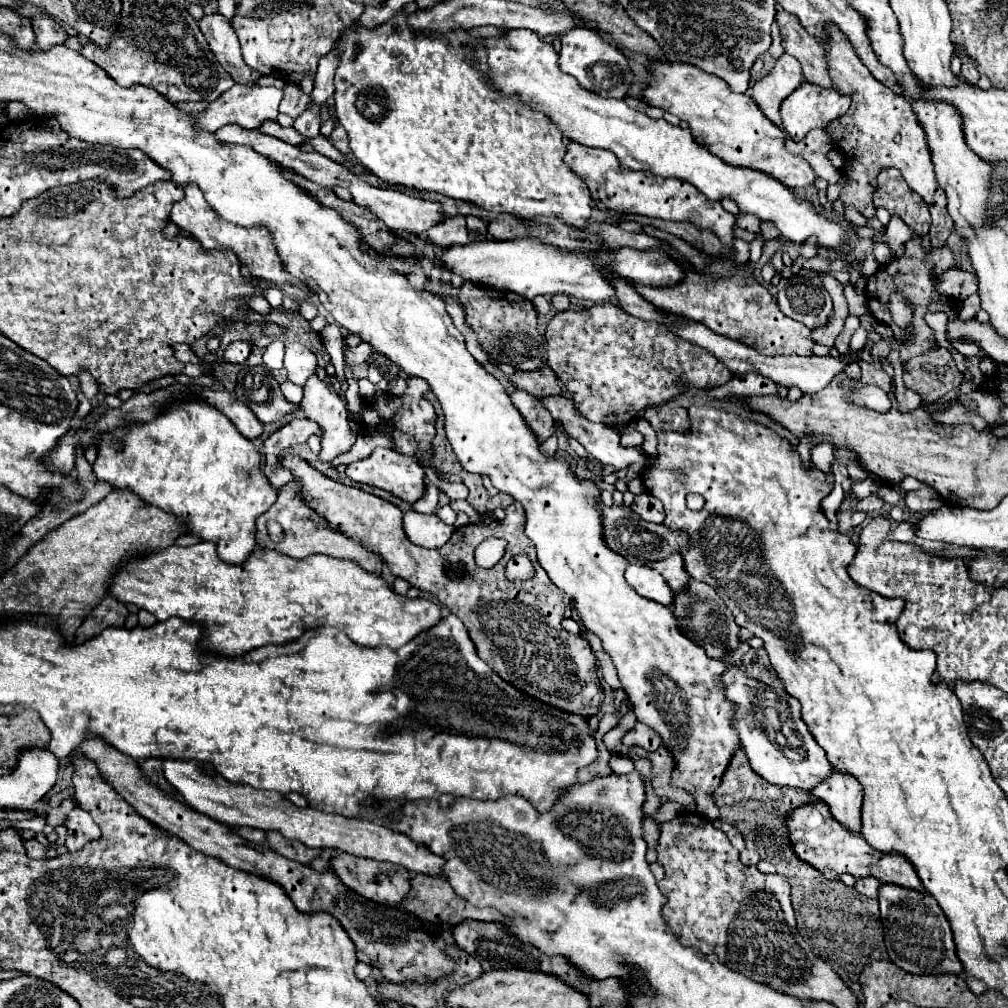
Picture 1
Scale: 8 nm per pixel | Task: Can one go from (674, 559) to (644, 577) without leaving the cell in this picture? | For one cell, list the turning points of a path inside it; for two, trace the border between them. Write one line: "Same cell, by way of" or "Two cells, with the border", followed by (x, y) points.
Two cells, with the border (647, 564), (649, 567), (656, 569), (662, 575), (662, 578), (664, 578), (664, 580), (671, 586), (671, 589), (674, 592)

